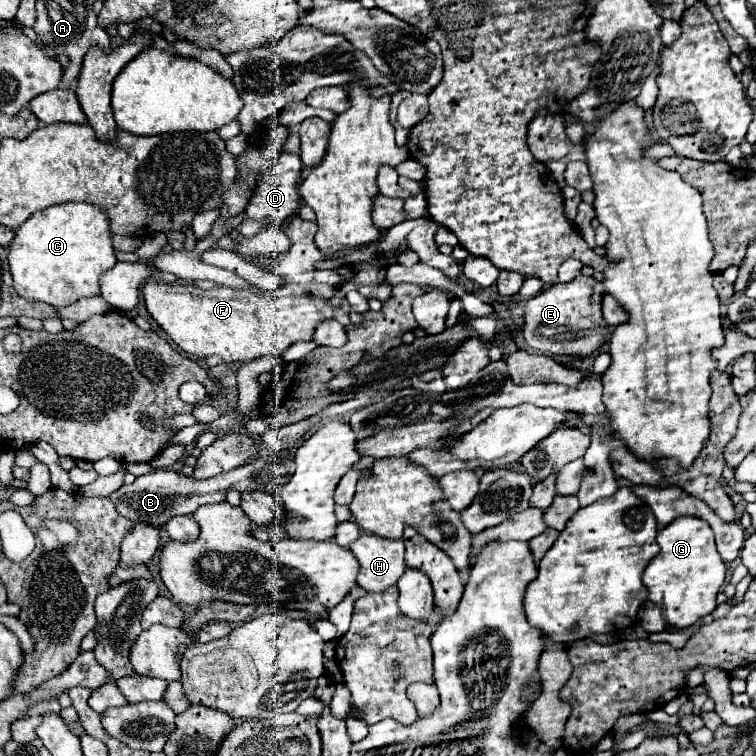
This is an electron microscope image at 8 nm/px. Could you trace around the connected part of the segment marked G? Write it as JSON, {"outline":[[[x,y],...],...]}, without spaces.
{"outline":[[[677,517],[657,533],[661,551],[643,573],[649,599],[665,609],[665,619],[673,627],[689,627],[715,609],[715,597],[725,581],[725,563],[715,549],[711,527],[701,517]]]}

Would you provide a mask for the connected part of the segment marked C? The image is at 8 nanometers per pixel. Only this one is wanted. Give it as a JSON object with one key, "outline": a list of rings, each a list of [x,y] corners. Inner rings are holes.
{"outline":[[[61,203],[37,211],[21,225],[7,249],[15,291],[55,307],[99,295],[99,277],[117,263],[107,211],[91,203]]]}

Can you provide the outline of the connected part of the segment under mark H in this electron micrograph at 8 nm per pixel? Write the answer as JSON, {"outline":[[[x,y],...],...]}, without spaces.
{"outline":[[[361,535],[349,545],[349,551],[359,561],[357,585],[367,593],[379,593],[393,587],[407,569],[403,561],[403,541],[383,539],[377,535]]]}

